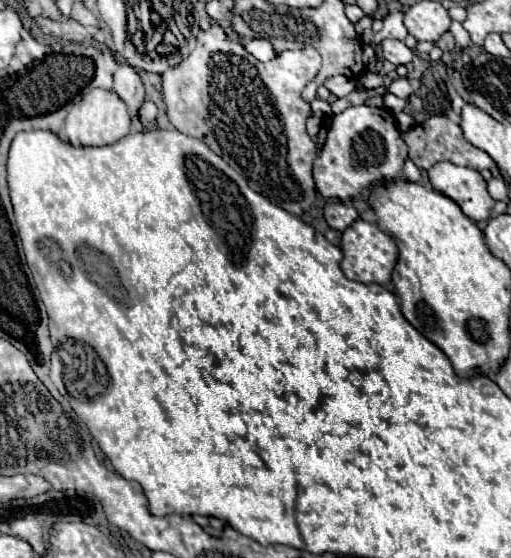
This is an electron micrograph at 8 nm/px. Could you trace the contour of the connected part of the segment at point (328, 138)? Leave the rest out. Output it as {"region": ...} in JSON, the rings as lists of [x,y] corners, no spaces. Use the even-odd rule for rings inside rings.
{"region":[[[352,106],[340,114],[330,116],[324,122],[324,144],[314,160],[314,184],[326,198],[352,198],[360,190],[402,178],[402,166],[408,158],[408,146],[400,136],[392,112],[372,106]]]}

